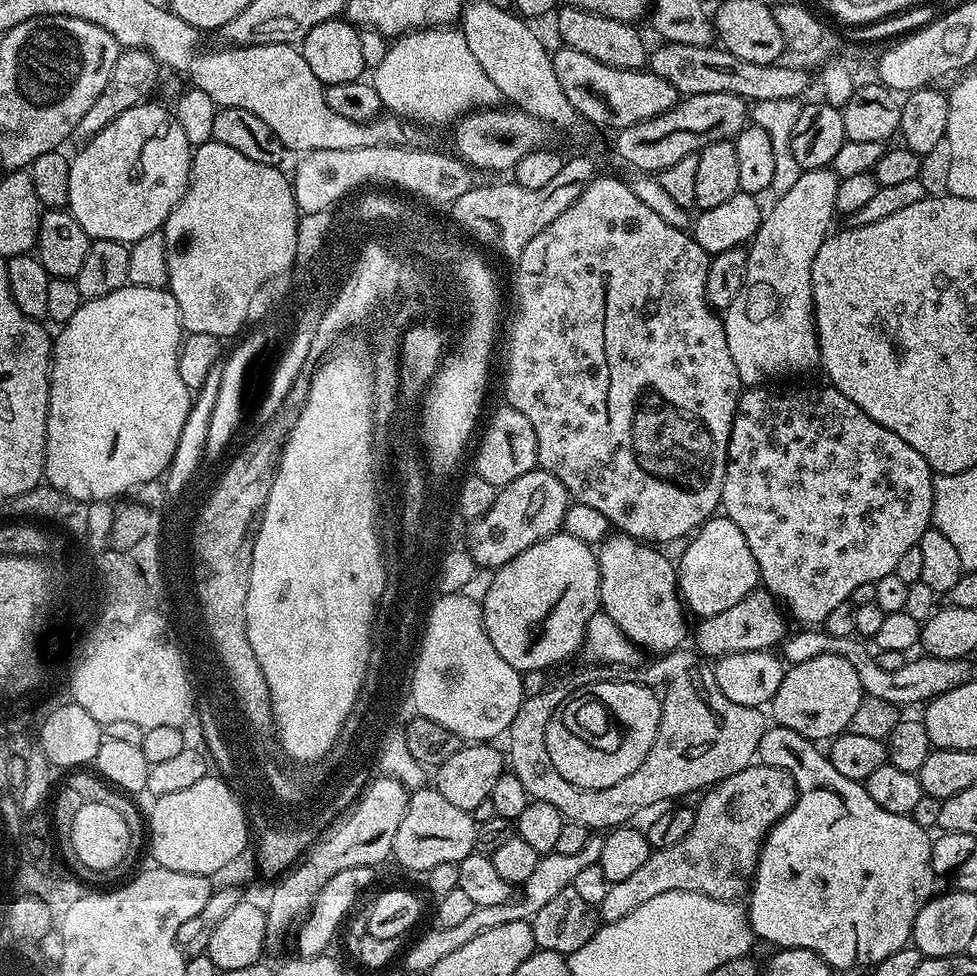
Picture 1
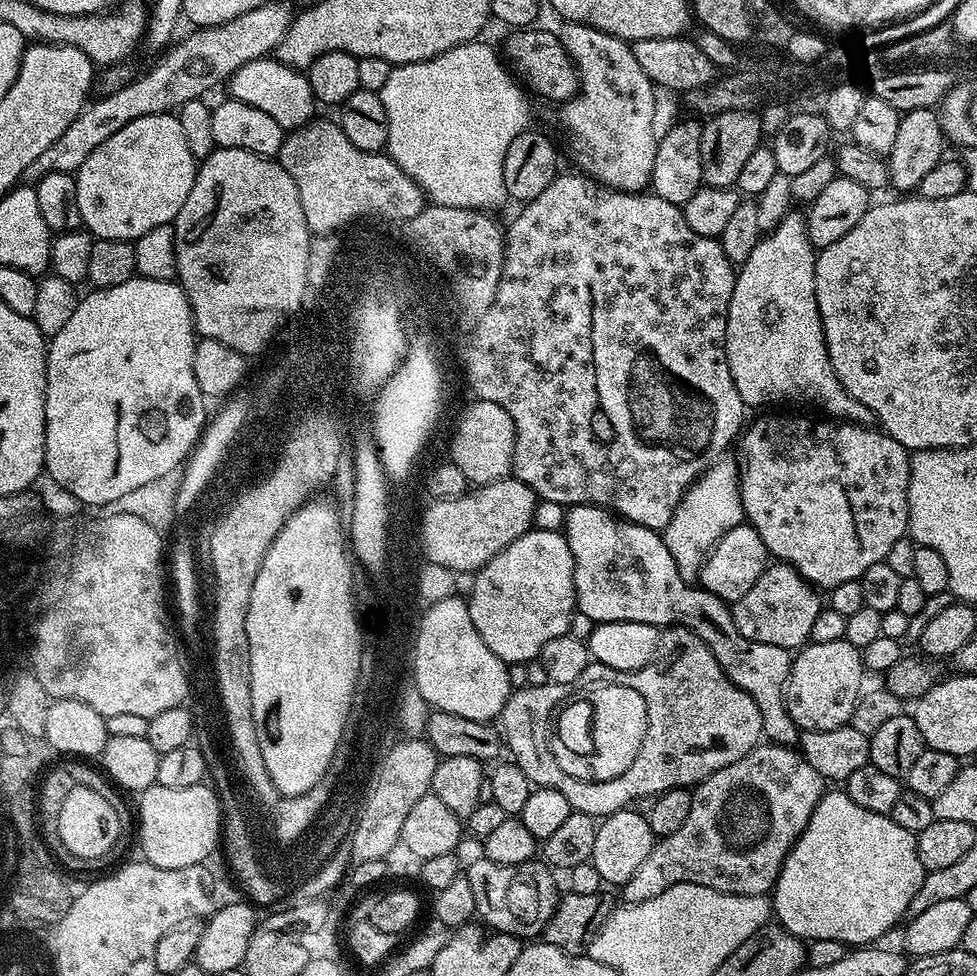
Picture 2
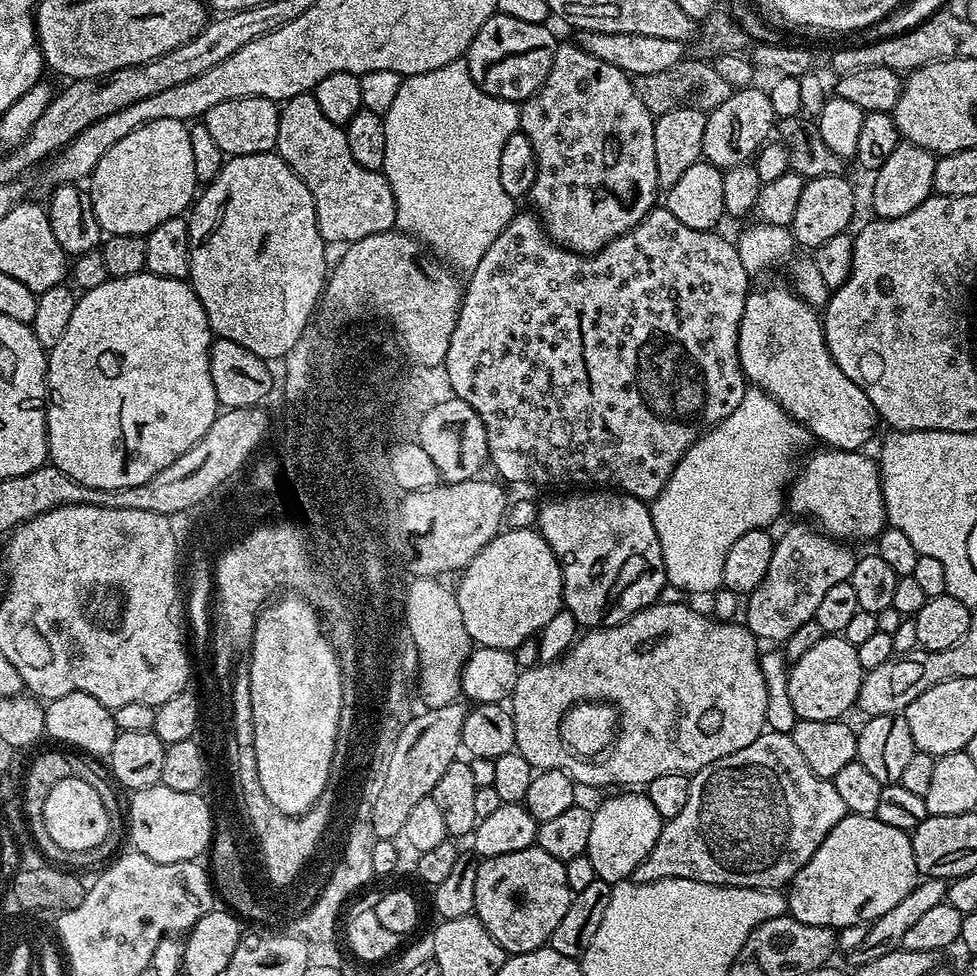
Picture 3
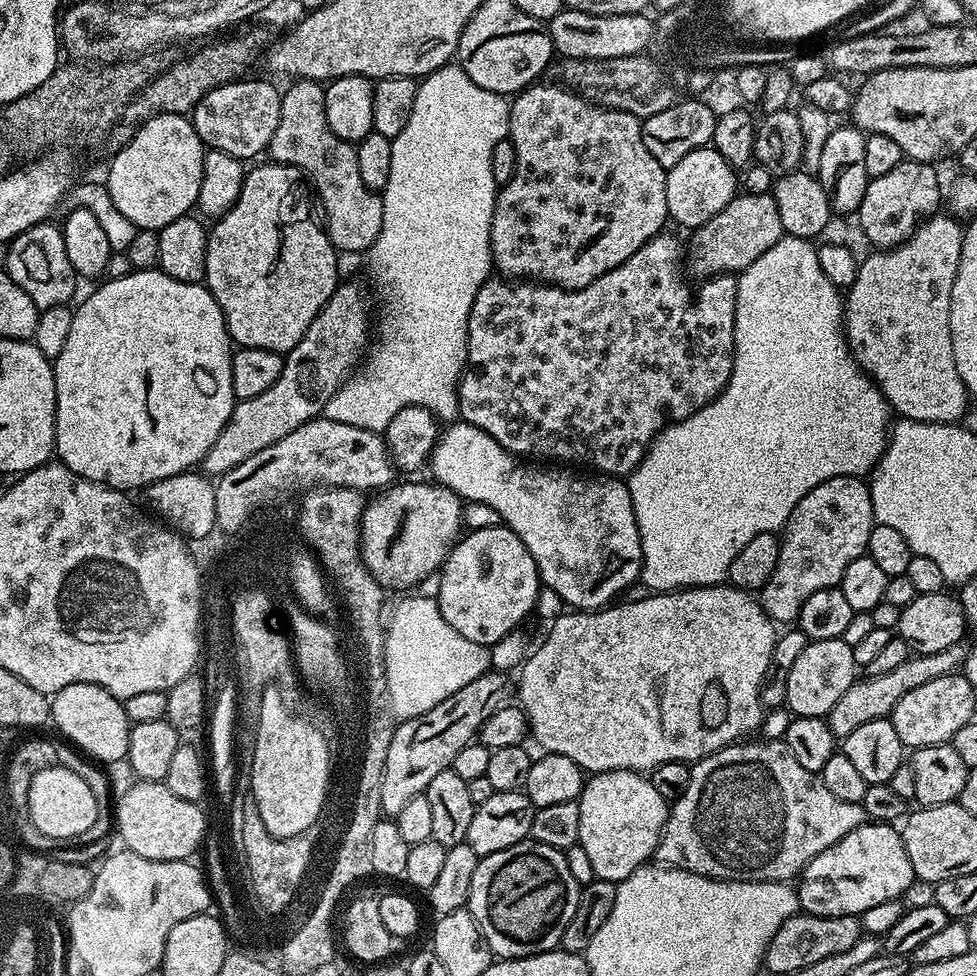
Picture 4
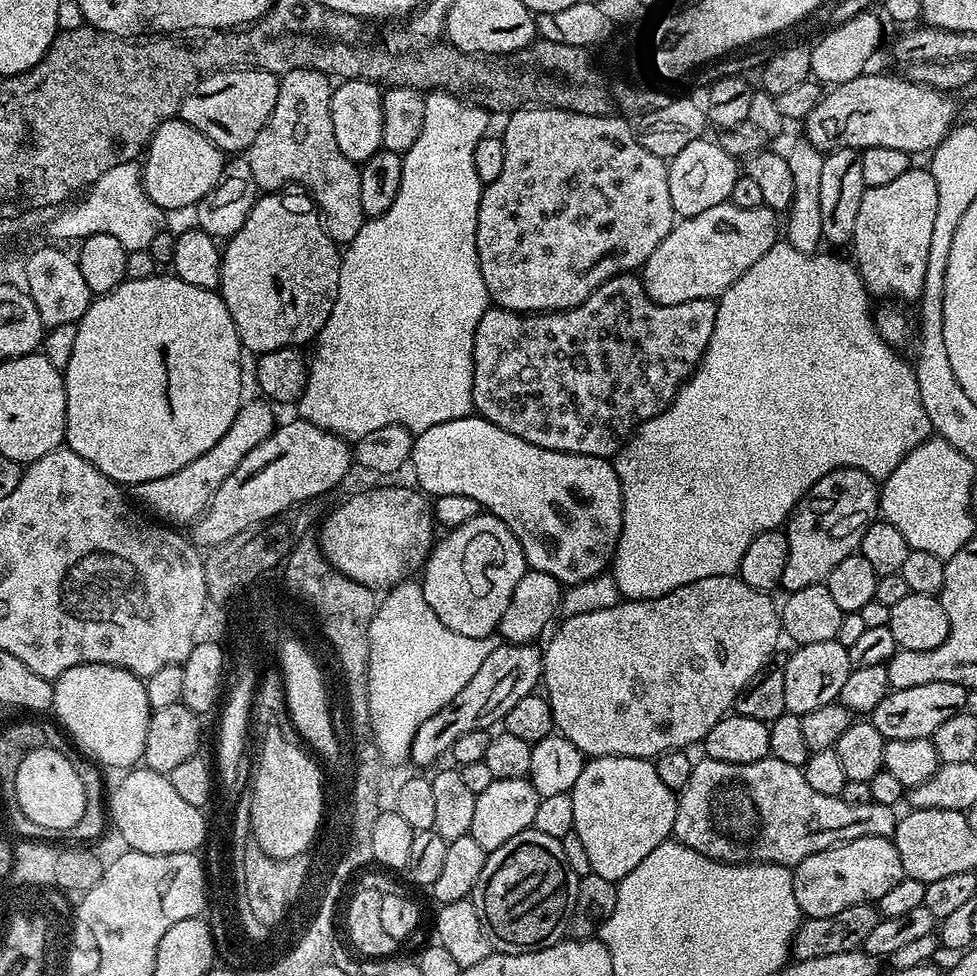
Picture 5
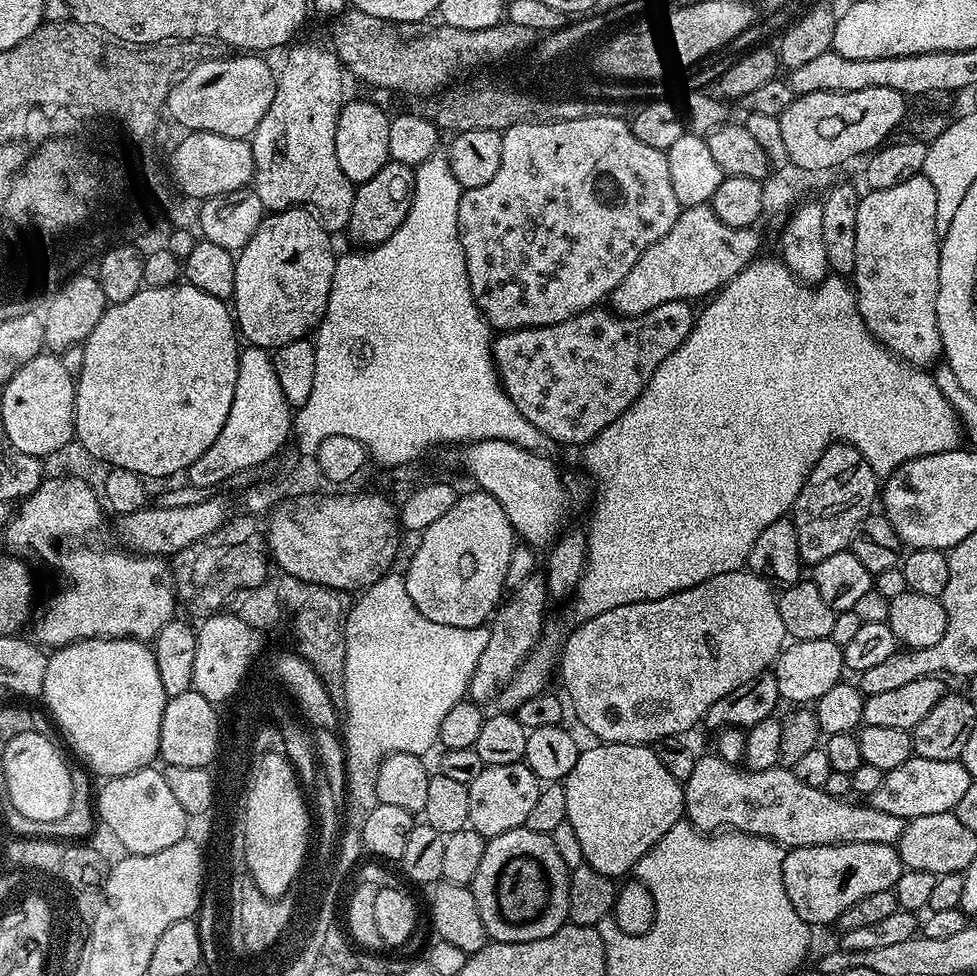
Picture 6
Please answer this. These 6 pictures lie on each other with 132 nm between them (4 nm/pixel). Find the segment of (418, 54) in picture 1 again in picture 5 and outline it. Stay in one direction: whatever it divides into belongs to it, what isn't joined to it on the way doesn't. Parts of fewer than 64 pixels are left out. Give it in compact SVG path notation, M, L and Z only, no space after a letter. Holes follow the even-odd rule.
M433 90L424 97L426 102L426 118L422 121L422 134L418 134L418 142L410 146L410 150L402 156L402 178L398 186L398 194L386 210L386 214L365 219L362 230L354 234L354 238L343 249L338 270L338 290L334 298L334 306L330 310L330 318L322 326L316 353L310 356L308 384L299 398L299 419L323 428L325 432L333 432L349 442L355 442L361 436L374 430L382 430L382 426L400 424L415 434L422 430L430 430L430 426L438 426L438 422L450 422L454 418L462 418L473 411L472 379L474 378L474 334L482 314L490 306L486 282L482 282L482 270L478 266L478 246L476 245L476 223L478 222L478 206L482 185L474 170L474 146L482 137L489 135L488 120L490 114L471 99L455 96L452 92Z

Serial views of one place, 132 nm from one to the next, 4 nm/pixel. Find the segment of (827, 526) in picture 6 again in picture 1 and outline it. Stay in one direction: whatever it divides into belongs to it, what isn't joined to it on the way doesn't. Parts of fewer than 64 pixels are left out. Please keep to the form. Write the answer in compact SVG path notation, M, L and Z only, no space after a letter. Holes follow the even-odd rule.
M760 586L755 592L746 594L742 602L722 610L722 614L703 617L697 623L700 625L697 628L695 625L694 628L694 636L696 632L694 648L705 658L719 658L728 655L729 652L772 650L783 641L785 636L789 635L790 627L788 628L787 623L789 624L789 621L786 619L786 612L780 601L770 595L767 588Z

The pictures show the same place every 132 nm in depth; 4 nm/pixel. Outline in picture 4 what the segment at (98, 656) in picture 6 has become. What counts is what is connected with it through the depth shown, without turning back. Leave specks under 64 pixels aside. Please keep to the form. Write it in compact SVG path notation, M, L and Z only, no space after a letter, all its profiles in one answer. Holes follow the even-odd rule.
M75 684L66 686L61 692L55 693L50 700L52 706L51 723L65 736L65 741L71 742L81 753L87 754L93 761L104 760L123 761L128 755L128 729L130 721L122 701L97 684Z

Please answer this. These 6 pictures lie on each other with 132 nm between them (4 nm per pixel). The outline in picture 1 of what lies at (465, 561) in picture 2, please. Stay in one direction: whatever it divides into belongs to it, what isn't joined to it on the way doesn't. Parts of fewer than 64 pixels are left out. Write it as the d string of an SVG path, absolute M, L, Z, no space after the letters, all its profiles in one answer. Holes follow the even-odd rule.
M537 466L497 491L490 510L467 529L466 551L477 568L498 569L510 562L510 558L518 558L518 554L534 546L534 542L542 542L547 536L561 531L569 503L566 486Z

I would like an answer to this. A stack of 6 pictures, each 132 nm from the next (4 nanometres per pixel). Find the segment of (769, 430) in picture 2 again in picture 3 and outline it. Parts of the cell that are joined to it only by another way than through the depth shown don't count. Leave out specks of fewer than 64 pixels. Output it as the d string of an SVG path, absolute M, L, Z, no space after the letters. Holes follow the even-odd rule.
M827 446L819 450L821 452L814 453L805 464L803 461L799 465L786 496L787 511L797 512L800 518L820 520L816 522L823 531L844 542L852 542L852 539L871 541L879 536L888 519L879 463L873 457L871 460L864 450L847 452Z

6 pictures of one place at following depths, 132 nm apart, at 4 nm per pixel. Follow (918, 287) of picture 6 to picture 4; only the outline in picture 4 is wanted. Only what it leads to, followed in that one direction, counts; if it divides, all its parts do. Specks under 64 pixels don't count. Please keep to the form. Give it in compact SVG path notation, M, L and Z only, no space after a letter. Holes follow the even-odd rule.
M905 158L901 164L894 166L894 170L890 170L890 174L882 174L882 178L869 179L865 197L862 198L858 211L858 221L872 246L883 250L894 248L896 245L906 242L920 227L922 218L933 215L939 209L936 207L942 204L942 188L940 192L940 180L936 177L936 172L932 168L935 167L923 160L909 160Z

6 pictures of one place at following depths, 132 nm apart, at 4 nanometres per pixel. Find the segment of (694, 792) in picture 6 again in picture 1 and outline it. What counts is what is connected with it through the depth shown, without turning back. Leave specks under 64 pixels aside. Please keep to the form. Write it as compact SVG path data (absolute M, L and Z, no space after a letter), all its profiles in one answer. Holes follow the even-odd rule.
M753 762L730 774L730 778L713 784L700 798L700 804L695 805L694 827L682 842L655 849L637 872L629 874L622 882L608 885L606 898L602 898L598 906L603 923L618 922L618 918L626 918L626 914L650 902L650 898L667 892L693 892L706 894L706 898L733 902L749 895L756 879L760 847L770 829L796 801L794 778L784 768Z

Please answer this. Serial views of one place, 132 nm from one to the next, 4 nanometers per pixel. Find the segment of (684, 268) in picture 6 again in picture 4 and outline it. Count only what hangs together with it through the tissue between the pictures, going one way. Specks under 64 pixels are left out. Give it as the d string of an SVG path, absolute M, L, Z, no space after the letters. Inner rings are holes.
M749 192L738 194L725 208L718 210L718 214L714 214L714 218L710 218L701 228L695 229L695 231L691 233L693 248L690 248L690 260L692 256L692 268L697 272L697 277L700 278L718 276L721 274L739 274L743 272L746 266L750 266L750 262L758 262L758 258L762 258L762 254L766 254L766 250L770 250L770 246L774 246L774 242L778 242L783 235L785 235L785 230L782 226L782 218L778 218L778 206L776 205L776 199L774 199L772 195L750 194Z

